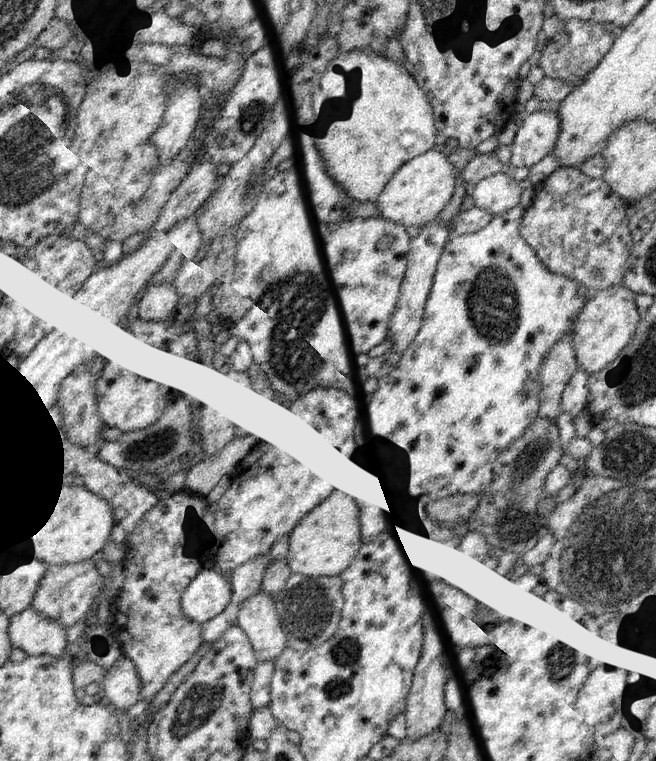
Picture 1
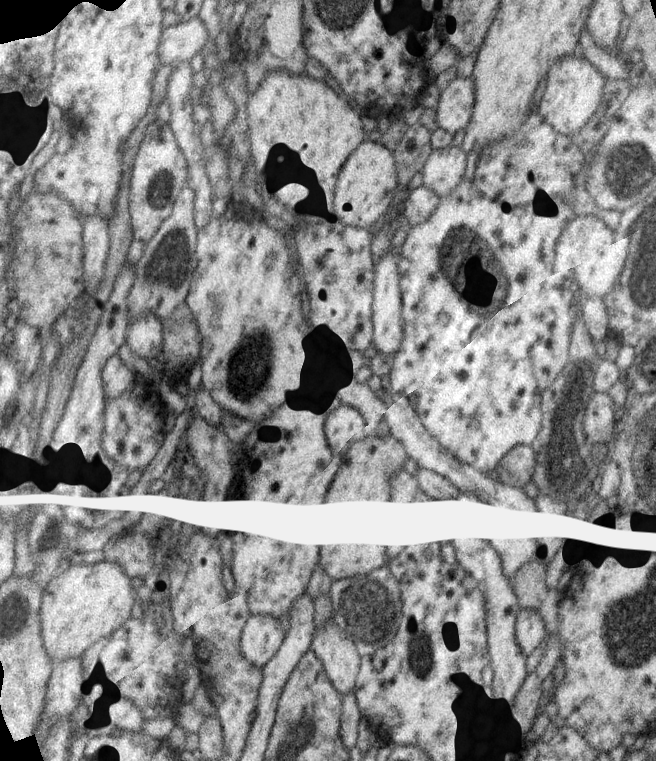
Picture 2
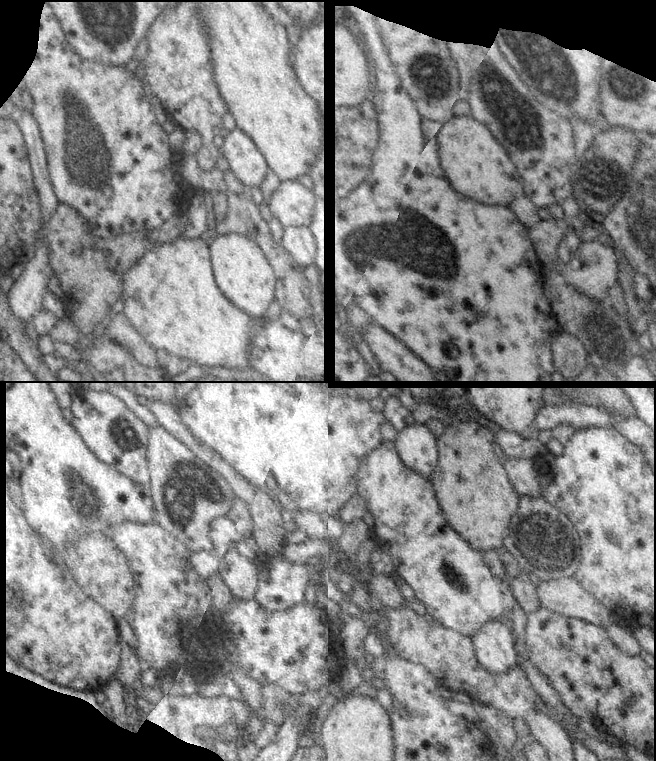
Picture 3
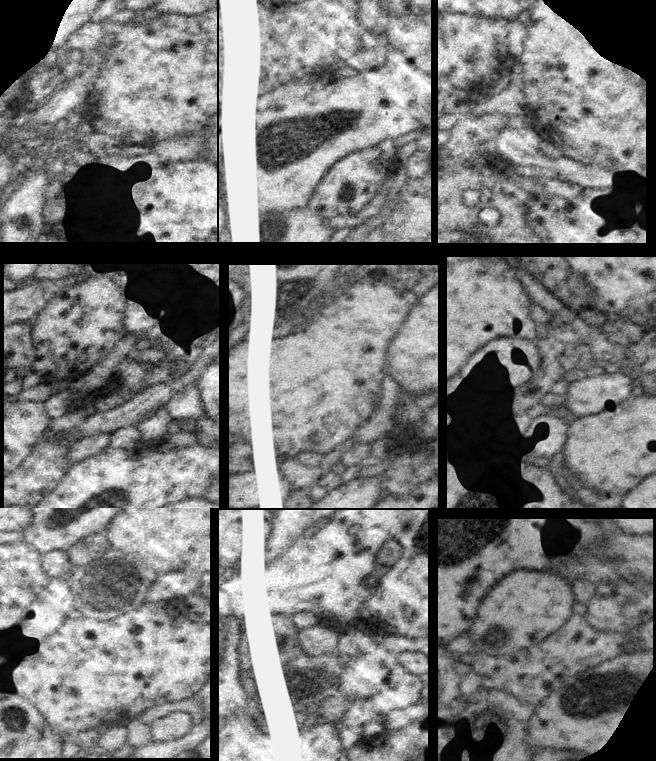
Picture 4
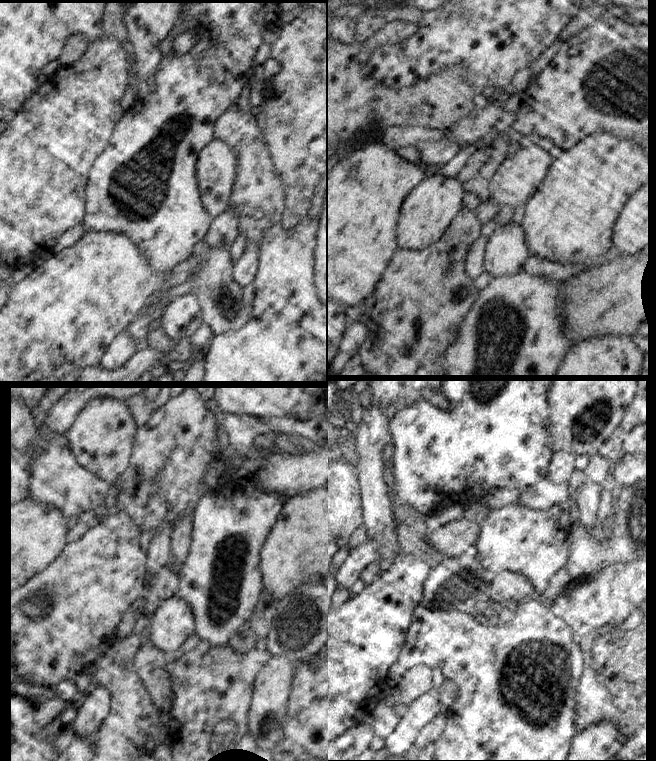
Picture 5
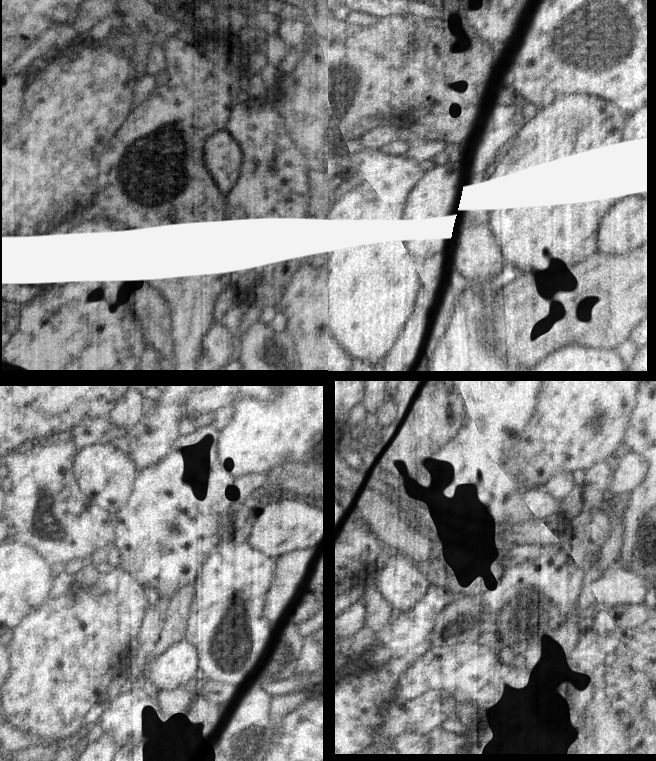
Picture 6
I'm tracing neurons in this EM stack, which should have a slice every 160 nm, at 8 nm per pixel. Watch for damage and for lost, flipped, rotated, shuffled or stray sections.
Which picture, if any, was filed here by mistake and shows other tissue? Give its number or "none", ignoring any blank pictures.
none

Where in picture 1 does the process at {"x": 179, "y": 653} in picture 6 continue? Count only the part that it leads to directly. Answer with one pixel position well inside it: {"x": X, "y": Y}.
{"x": 208, "y": 595}

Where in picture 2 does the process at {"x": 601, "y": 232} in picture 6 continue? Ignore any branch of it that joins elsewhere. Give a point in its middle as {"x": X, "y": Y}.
{"x": 575, "y": 89}

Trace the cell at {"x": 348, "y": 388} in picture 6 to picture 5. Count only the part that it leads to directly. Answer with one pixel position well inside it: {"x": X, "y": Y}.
{"x": 294, "y": 341}

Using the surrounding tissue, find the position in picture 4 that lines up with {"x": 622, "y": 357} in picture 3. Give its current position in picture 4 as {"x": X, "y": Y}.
{"x": 305, "y": 692}

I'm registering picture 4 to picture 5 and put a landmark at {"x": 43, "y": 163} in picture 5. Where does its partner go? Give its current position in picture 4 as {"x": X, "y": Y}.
{"x": 187, "y": 73}

